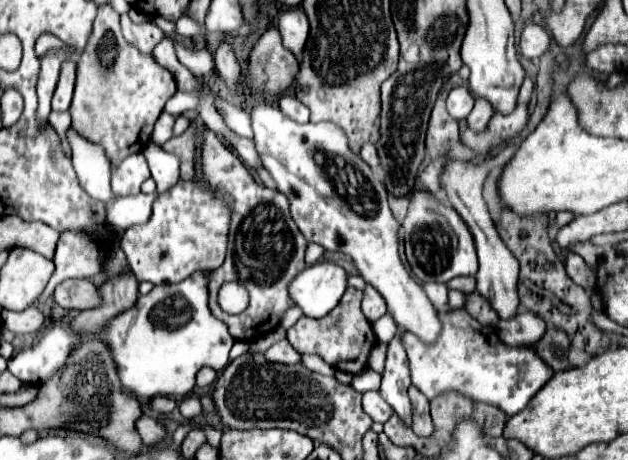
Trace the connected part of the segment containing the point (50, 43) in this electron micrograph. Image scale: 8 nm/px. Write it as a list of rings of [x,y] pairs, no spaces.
[[[43,33],[43,35],[37,39],[37,43],[35,43],[35,53],[37,53],[37,57],[43,57],[49,49],[57,49],[57,47],[61,47],[61,45],[63,45],[61,39],[57,39],[57,37],[51,35],[51,33]]]

